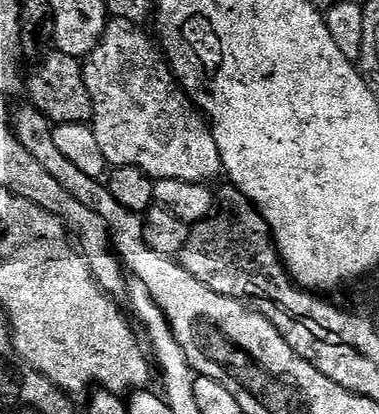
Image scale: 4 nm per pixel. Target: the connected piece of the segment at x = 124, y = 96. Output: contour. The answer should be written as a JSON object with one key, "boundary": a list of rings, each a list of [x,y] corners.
{"boundary":[[[119,21],[109,22],[104,28],[100,43],[83,60],[82,68],[92,102],[90,126],[108,165],[137,167],[154,181],[173,179],[207,184],[212,181],[208,179],[221,174],[220,154],[212,136],[212,128],[183,87],[176,82],[176,77],[157,44],[153,40],[151,43],[140,29],[133,29],[129,24]]]}

